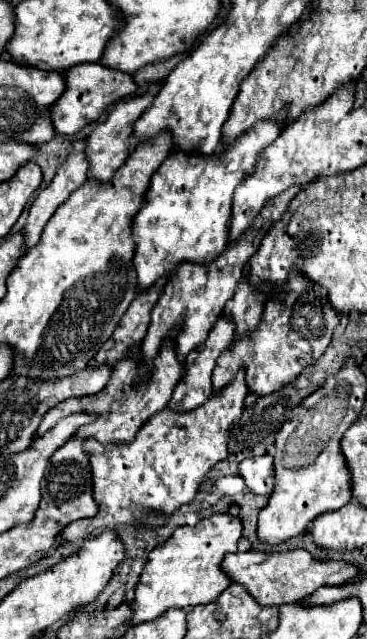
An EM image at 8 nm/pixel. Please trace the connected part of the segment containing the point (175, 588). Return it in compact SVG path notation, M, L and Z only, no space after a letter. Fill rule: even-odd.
M213 513L207 519L199 519L195 527L179 527L165 543L157 545L147 559L141 573L141 581L133 597L133 623L145 623L161 617L173 607L193 607L201 603L215 601L225 587L229 587L229 577L221 571L221 559L229 551L237 551L237 543L243 537L241 519L229 513Z

